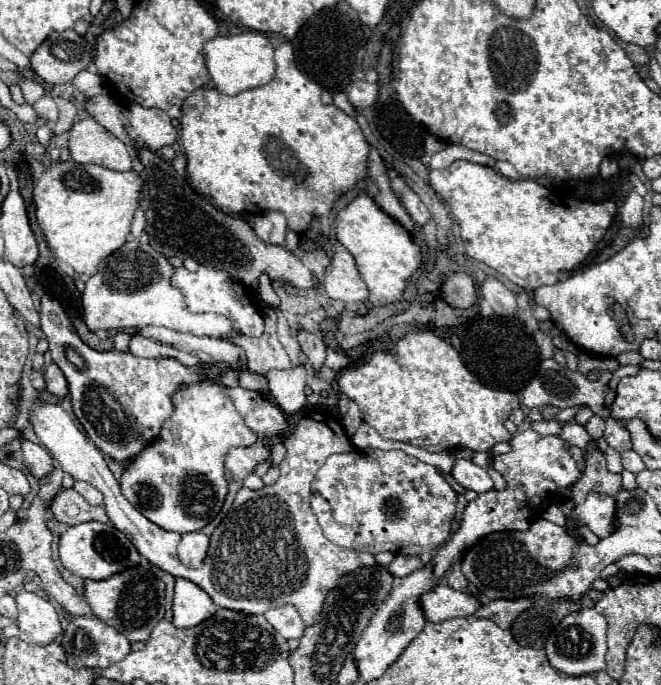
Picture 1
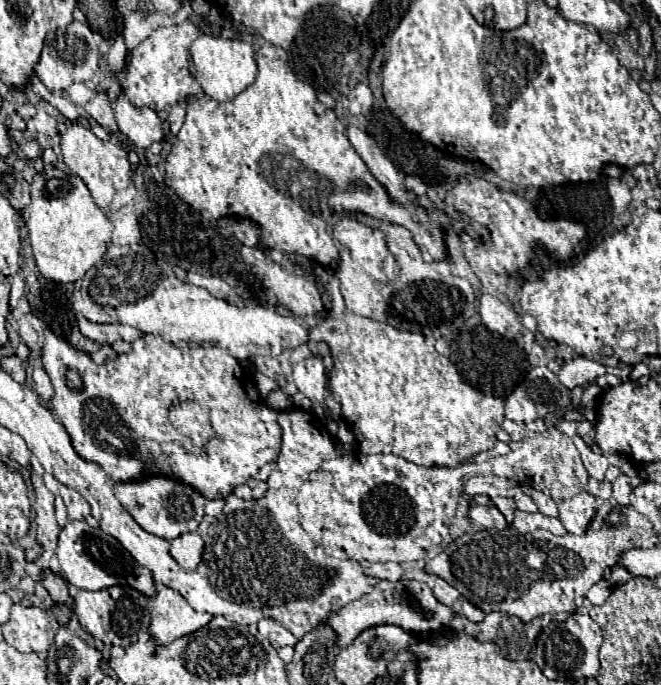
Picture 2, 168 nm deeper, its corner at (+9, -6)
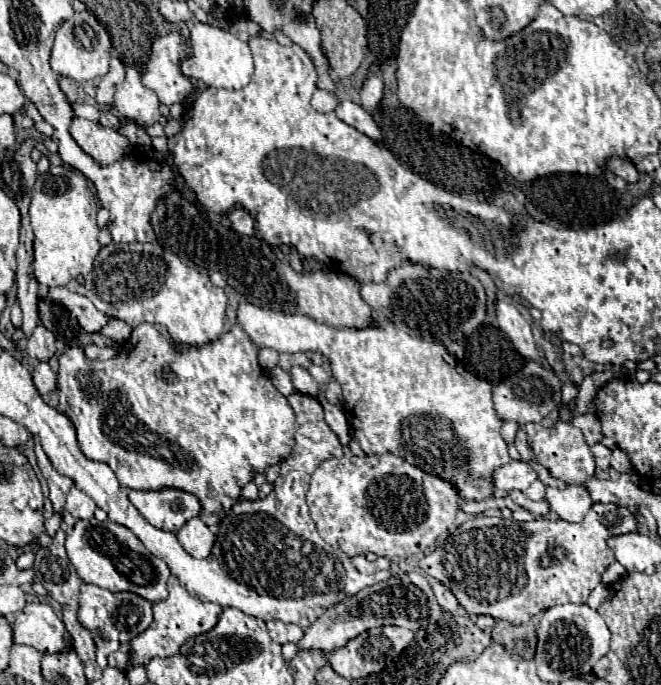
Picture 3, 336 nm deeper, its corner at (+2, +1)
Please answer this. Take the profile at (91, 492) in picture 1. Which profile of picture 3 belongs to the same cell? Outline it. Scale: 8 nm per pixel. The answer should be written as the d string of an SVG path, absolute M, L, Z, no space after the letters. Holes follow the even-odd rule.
M72 487L66 497L64 511L68 511L76 519L92 519L96 511L96 503L86 493L82 493L78 487Z

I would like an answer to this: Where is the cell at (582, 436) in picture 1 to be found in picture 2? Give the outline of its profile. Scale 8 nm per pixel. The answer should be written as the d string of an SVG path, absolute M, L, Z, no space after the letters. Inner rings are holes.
M575 434L575 436L571 436L571 440L577 446L579 456L581 456L581 462L587 468L589 476L595 478L595 480L603 480L603 474L605 474L605 470L609 466L607 464L607 458L603 454L595 454L591 448L587 448L587 444L581 440L581 436Z

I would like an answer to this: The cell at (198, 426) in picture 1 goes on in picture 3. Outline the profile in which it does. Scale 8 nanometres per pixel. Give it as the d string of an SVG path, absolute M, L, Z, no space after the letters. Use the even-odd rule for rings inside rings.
M178 489L162 491L128 491L128 499L142 517L162 531L176 533L188 519L200 515L200 501Z

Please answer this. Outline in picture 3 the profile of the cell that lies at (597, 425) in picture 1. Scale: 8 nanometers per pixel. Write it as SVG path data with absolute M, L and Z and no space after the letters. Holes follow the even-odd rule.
M594 413L576 415L576 417L572 419L572 425L578 427L578 429L582 429L582 433L584 433L584 437L586 437L588 445L594 445L594 443L598 443L598 441L602 439L600 421L598 421L598 417L596 417Z

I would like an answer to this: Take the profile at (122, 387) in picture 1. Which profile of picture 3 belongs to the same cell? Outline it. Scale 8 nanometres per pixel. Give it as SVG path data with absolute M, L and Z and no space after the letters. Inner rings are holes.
M142 323L134 329L134 357L130 353L118 353L114 359L108 361L90 361L82 349L74 347L68 349L62 357L60 357L60 371L58 371L58 395L60 395L60 405L58 411L64 413L72 425L76 427L76 435L78 435L78 445L82 449L82 453L92 459L92 461L102 461L106 465L110 465L110 469L116 473L118 481L122 487L128 489L142 489L142 491L158 491L158 489L182 489L186 493L192 493L194 497L198 497L202 511L200 511L200 519L210 527L220 523L226 513L232 509L232 505L236 501L240 501L240 493L242 487L246 483L250 483L254 479L256 473L266 473L268 467L284 461L292 447L294 447L294 411L288 403L288 399L272 385L270 377L264 373L264 369L260 369L258 363L258 347L252 343L252 339L248 337L248 333L244 333L244 329L240 327L240 323L234 323L228 335L222 335L220 339L216 339L210 345L204 347L186 347L184 351L178 351L170 339L166 339L156 325L152 323ZM162 371L172 371L174 379L164 379Z

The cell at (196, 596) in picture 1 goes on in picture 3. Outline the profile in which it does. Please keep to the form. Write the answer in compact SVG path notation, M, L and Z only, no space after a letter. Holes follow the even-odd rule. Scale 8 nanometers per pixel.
M176 577L168 579L168 599L158 601L152 605L154 611L154 621L152 625L136 635L130 643L128 643L128 651L130 651L130 665L132 667L140 667L146 665L152 657L172 657L178 653L178 649L182 647L182 643L186 643L190 637L198 637L202 633L208 633L216 623L218 617L222 613L222 607L216 603L204 603L196 597L192 597L182 585L180 581L176 581Z

